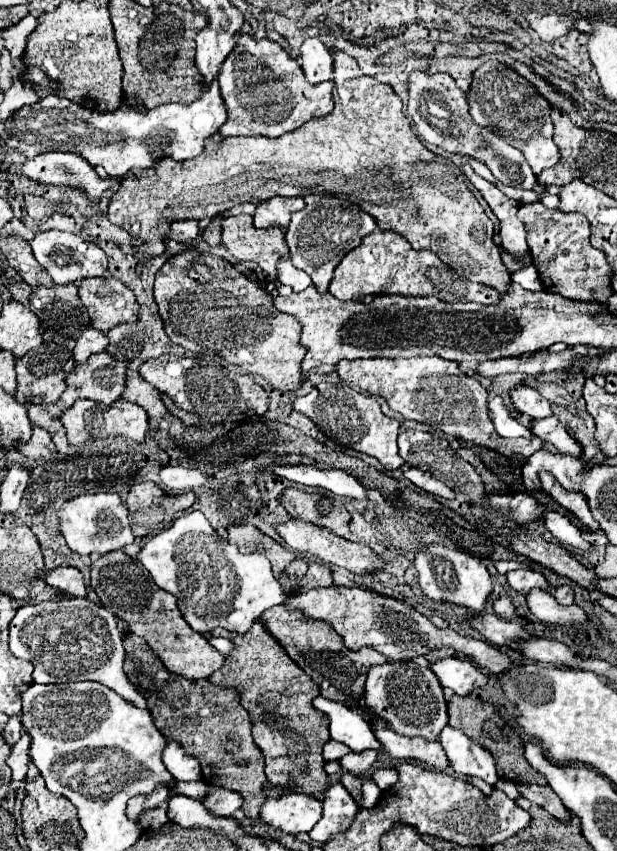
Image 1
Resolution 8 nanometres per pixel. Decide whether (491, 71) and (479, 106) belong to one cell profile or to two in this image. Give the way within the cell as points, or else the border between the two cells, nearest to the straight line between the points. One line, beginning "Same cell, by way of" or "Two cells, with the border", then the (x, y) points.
Same cell, by way of (483, 88)

